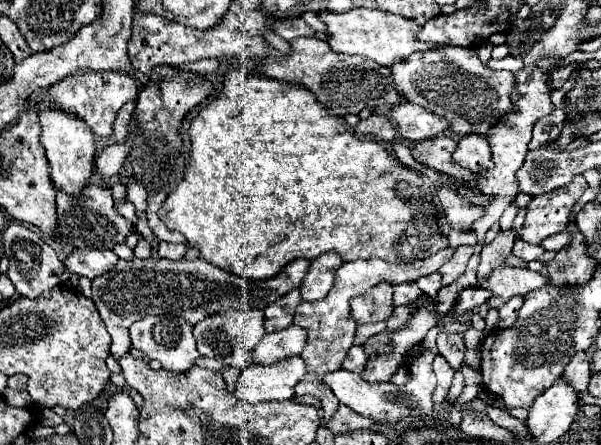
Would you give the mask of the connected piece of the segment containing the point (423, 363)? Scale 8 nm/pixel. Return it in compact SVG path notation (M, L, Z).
M433 328L425 342L423 342L423 356L417 358L413 362L413 376L407 384L403 386L395 386L391 382L367 382L361 378L361 374L355 372L347 372L347 370L337 370L327 374L323 380L325 384L333 390L333 394L339 398L341 404L349 406L353 412L371 418L377 424L393 424L393 422L401 422L401 420L431 420L433 416L433 390L435 390L435 374L431 370L433 358L437 354L437 346L435 346L435 338L437 338L437 330Z

